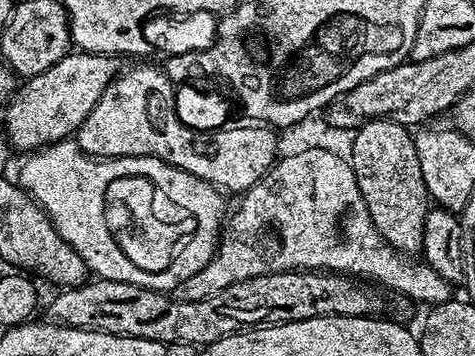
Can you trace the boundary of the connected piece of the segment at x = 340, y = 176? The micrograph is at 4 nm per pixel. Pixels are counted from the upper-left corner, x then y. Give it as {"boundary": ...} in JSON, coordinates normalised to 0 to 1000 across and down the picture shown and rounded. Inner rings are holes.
{"boundary":[[[657,410],[651,421],[632,421],[625,433],[606,433],[596,444],[598,435],[528,534],[512,537],[507,556],[514,559],[499,573],[491,601],[486,593],[476,654],[465,666],[442,742],[434,742],[434,753],[419,764],[408,764],[408,775],[392,775],[392,787],[377,792],[358,817],[360,834],[377,848],[434,843],[434,831],[451,831],[451,820],[467,820],[467,809],[484,809],[484,798],[501,798],[535,775],[592,770],[598,758],[676,758],[756,775],[785,795],[802,792],[813,812],[827,815],[834,826],[853,826],[876,848],[901,848],[903,862],[954,846],[954,795],[933,784],[895,733],[829,699],[787,640],[771,562],[762,562],[754,506],[741,480],[739,452],[726,435],[722,444],[699,421]]]}

